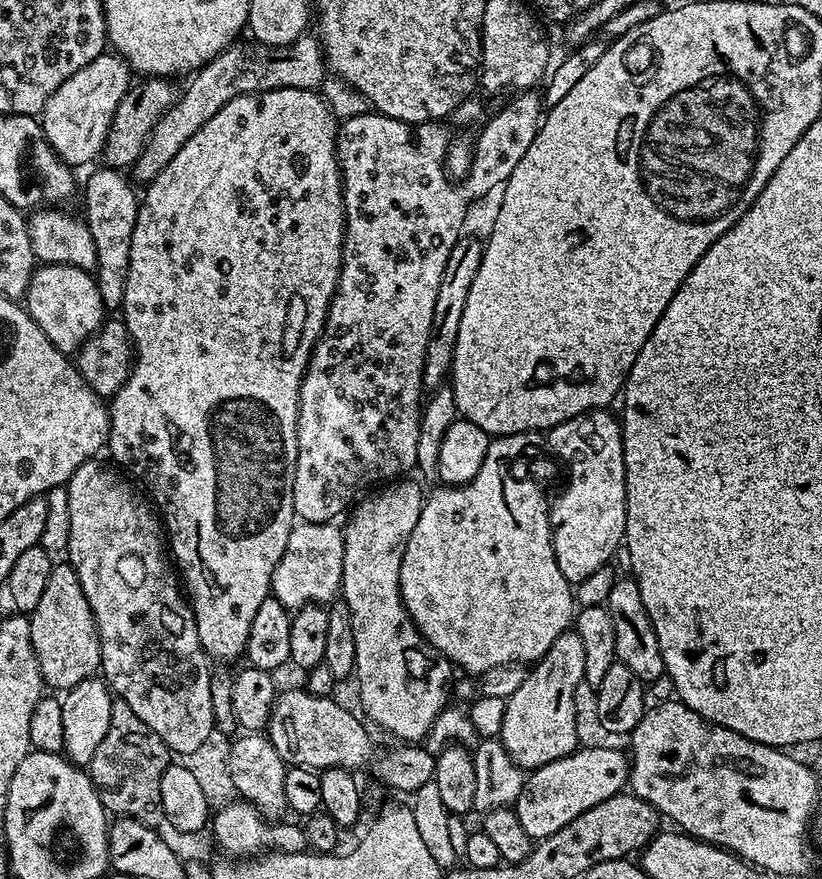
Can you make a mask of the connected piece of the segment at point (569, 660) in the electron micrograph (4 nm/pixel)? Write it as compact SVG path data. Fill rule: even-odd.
M575 630L566 631L554 640L550 650L507 697L500 741L521 769L538 769L577 749L575 698L580 684L585 681L585 666L582 638Z

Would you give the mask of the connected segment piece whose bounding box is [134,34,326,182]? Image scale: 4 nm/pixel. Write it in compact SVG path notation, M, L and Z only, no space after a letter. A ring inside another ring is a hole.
M315 35L299 36L293 44L286 46L266 46L244 39L229 44L189 79L193 80L189 82L188 89L185 92L183 89L176 103L154 126L142 154L137 158L134 165L137 181L151 182L168 165L170 158L174 158L174 154L178 154L178 150L182 150L182 146L186 146L186 142L194 138L194 134L198 134L198 130L206 126L206 122L210 122L222 106L226 106L226 102L248 96L251 92L269 92L279 88L316 90L321 87L319 84L326 77L326 65L323 47Z

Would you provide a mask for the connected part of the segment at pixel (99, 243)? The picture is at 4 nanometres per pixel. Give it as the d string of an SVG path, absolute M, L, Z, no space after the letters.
M100 166L100 169L97 170L96 173L93 174L92 177L88 180L88 185L83 185L82 194L84 190L84 212L82 211L83 219L88 222L88 229L90 230L90 234L94 238L94 250L97 254L97 266L94 271L94 275L96 278L96 285L98 286L98 290L102 294L102 302L104 303L105 309L112 310L112 308L119 309L124 302L124 295L126 294L126 274L128 273L128 267L130 266L130 242L134 238L134 226L136 225L136 219L138 218L138 214L140 213L140 205L141 201L138 199L138 192L135 192L132 189L133 181L129 179L127 180L125 173L121 171L119 168L110 168L107 166Z

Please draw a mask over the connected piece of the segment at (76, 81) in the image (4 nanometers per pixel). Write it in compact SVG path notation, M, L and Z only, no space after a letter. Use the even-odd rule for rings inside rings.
M105 54L94 58L94 62L82 66L78 74L70 74L70 78L66 78L66 82L62 82L58 90L54 90L52 97L44 104L42 125L50 146L64 163L69 166L88 164L95 156L97 159L103 153L108 131L112 128L114 112L118 110L118 102L122 102L133 80L134 76L128 67L127 60L115 54Z

